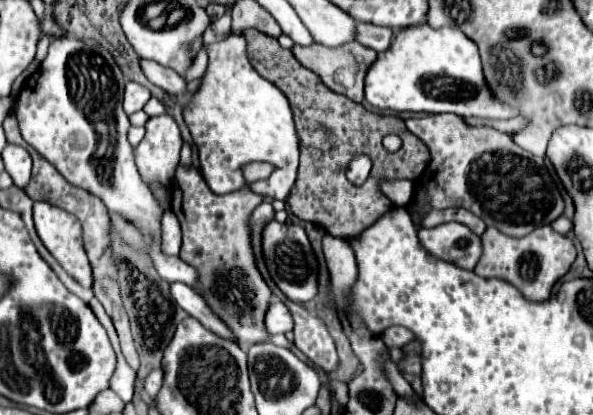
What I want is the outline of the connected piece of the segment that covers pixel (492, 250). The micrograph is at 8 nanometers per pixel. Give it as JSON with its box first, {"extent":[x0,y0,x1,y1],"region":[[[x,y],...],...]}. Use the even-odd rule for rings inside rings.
{"extent":[475,226,577,300],"region":[[[551,226],[535,228],[525,238],[511,238],[497,228],[487,228],[481,236],[483,240],[483,256],[475,268],[475,272],[483,278],[501,278],[515,288],[521,290],[529,300],[547,300],[553,284],[567,274],[571,264],[575,262],[577,250],[575,244],[565,236],[555,232]]]}

